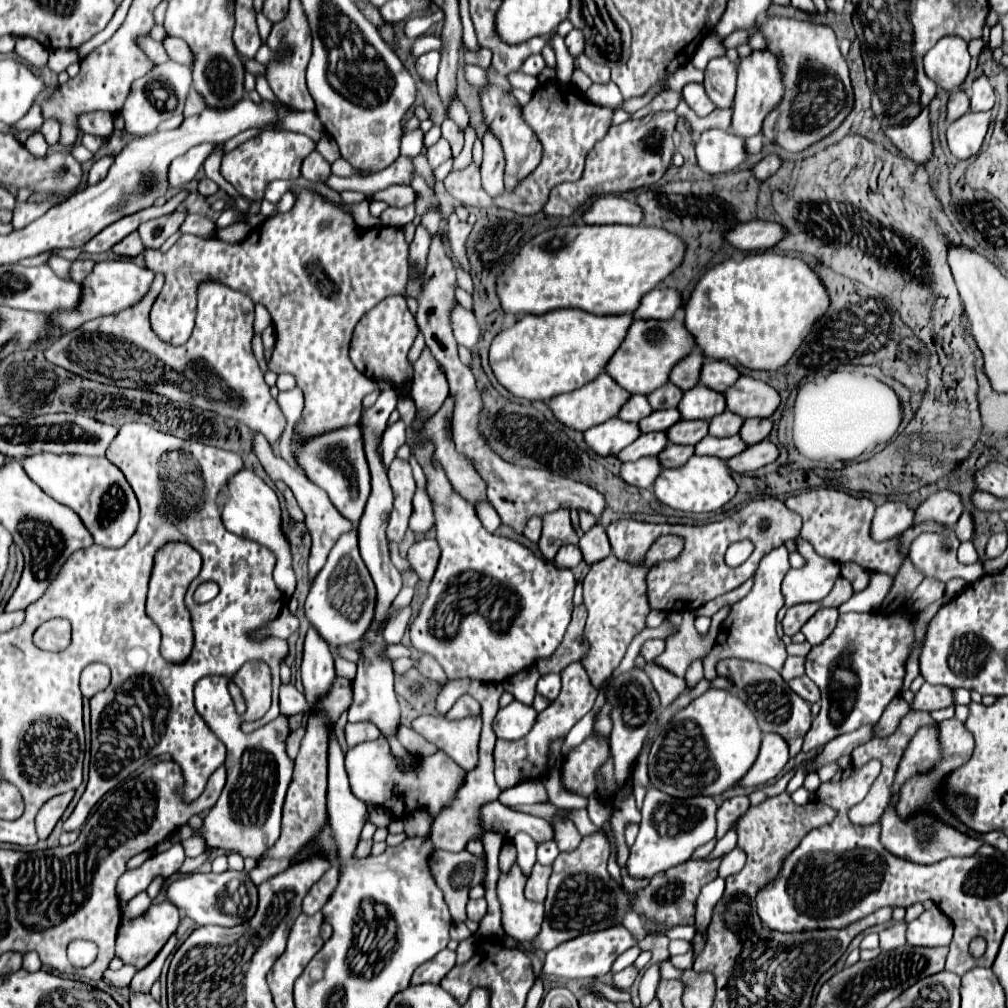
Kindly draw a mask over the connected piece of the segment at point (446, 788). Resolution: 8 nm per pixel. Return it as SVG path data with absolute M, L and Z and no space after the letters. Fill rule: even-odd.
M383 737L367 743L359 743L345 755L345 769L349 775L351 791L357 799L371 801L371 805L381 807L391 813L393 819L403 819L413 811L425 811L431 819L455 799L459 787L465 781L465 771L443 751L427 757L415 757L411 763L397 759Z

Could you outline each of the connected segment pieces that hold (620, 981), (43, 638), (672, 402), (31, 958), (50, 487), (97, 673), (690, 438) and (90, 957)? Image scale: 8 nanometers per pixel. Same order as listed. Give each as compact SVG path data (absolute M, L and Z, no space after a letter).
M627 967L627 969L619 971L619 973L613 975L613 985L615 985L617 989L629 989L631 983L635 981L637 973L639 973L639 971L637 971L635 967Z
M54 618L40 625L33 635L37 647L45 651L63 651L71 641L71 625L63 618Z
M667 381L663 387L655 389L651 395L647 395L651 407L657 409L669 409L669 407L677 407L679 401L683 397L683 391L679 387L675 387L671 381Z
M29 951L23 955L23 969L25 971L39 971L41 969L41 959L35 955L35 951Z
M39 453L25 459L23 469L49 497L71 507L81 517L83 525L93 535L93 543L117 549L123 547L137 529L137 497L119 467L111 465L107 457Z
M101 663L87 665L81 673L81 693L83 693L83 697L91 699L95 693L103 691L109 685L109 679L111 679L111 673L109 673L107 665L101 665Z
M679 421L667 429L671 443L679 445L697 445L709 433L709 421Z
M73 941L67 949L69 963L75 968L84 968L90 965L96 958L97 945L91 941Z

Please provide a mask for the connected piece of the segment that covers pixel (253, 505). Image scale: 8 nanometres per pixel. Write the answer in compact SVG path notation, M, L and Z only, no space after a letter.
M249 469L239 471L229 481L229 493L231 493L231 499L223 507L223 523L225 523L227 531L231 531L239 537L251 539L251 541L255 541L255 543L273 551L273 555L277 557L273 579L275 579L279 591L289 599L295 591L295 571L293 571L291 545L289 545L289 539L283 533L283 527L281 527L281 507L279 507L277 493L261 477L257 477Z

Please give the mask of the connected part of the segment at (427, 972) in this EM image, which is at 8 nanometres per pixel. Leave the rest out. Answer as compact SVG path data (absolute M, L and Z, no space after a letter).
M443 949L439 951L439 955L435 955L431 961L423 963L415 973L411 983L413 985L421 985L421 983L439 983L447 971L455 965L455 951Z

